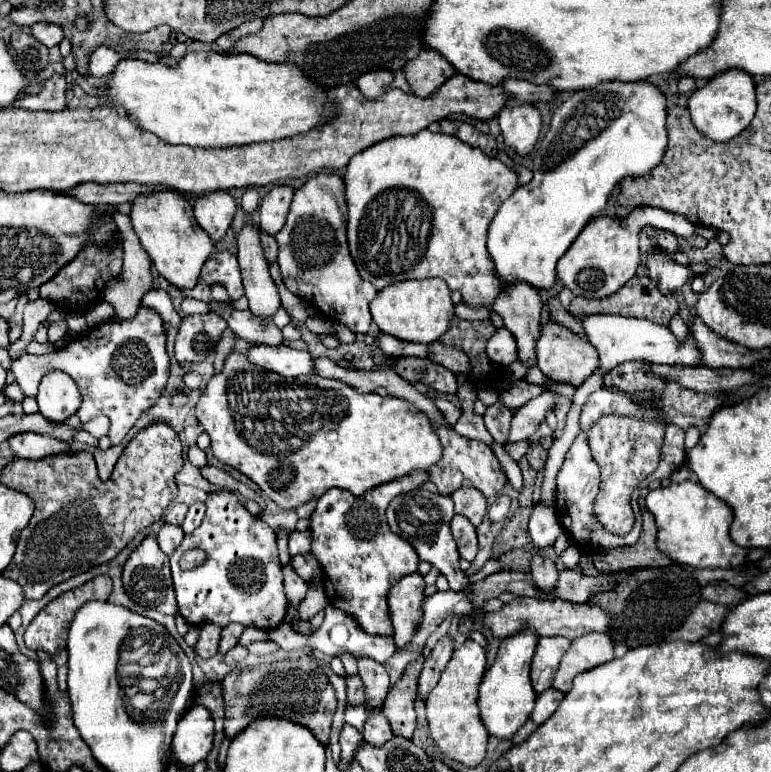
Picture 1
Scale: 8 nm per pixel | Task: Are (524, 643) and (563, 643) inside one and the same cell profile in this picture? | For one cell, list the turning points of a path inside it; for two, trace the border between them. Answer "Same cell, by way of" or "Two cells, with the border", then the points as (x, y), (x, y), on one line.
Two cells, with the border (537, 638), (536, 651), (531, 663), (531, 683), (534, 687), (534, 690), (537, 692), (537, 695)

